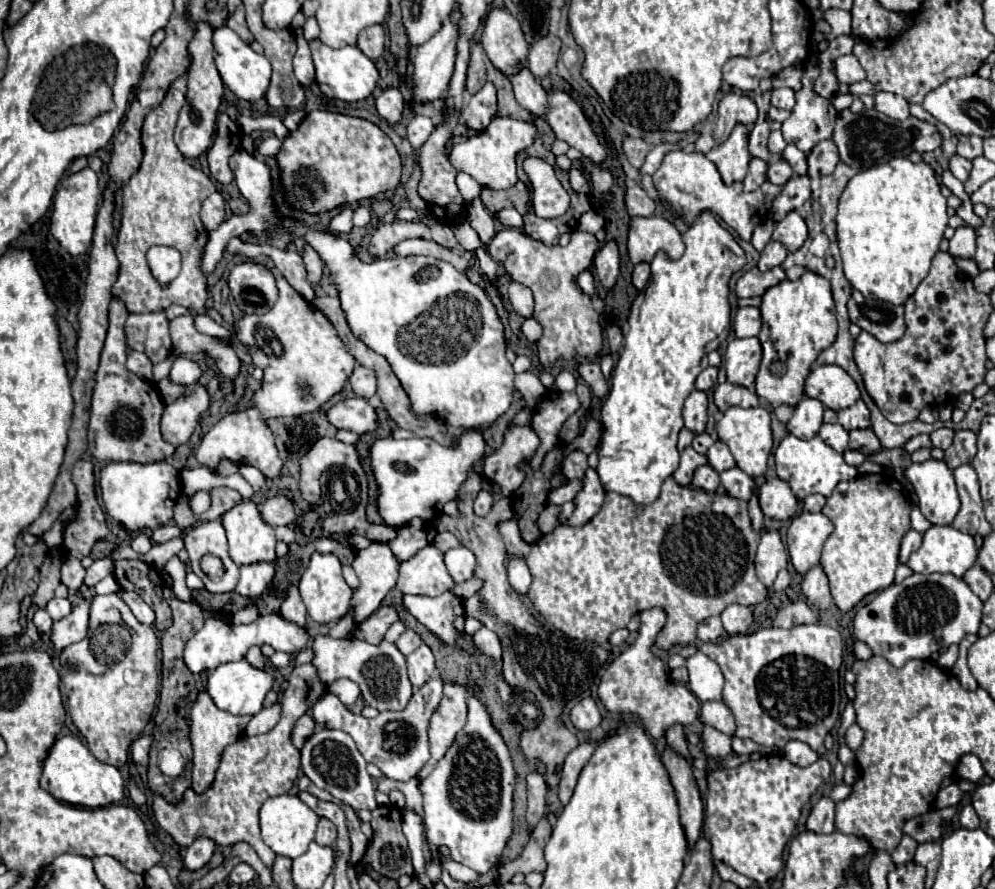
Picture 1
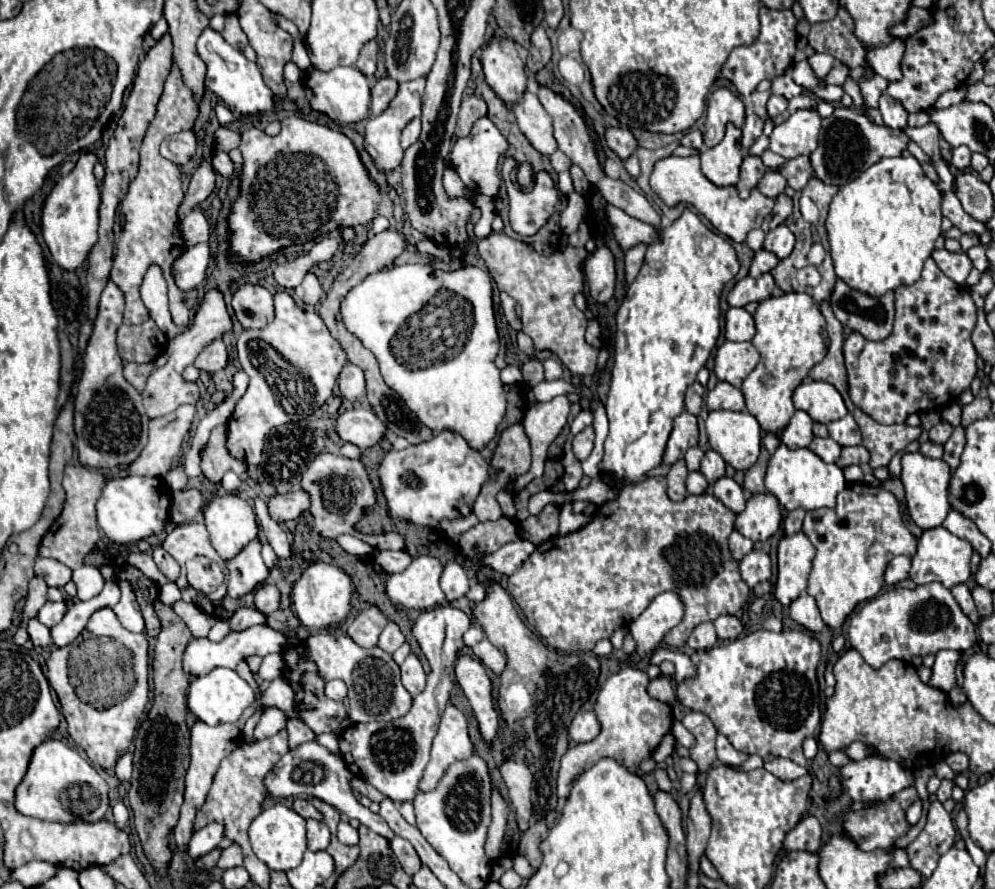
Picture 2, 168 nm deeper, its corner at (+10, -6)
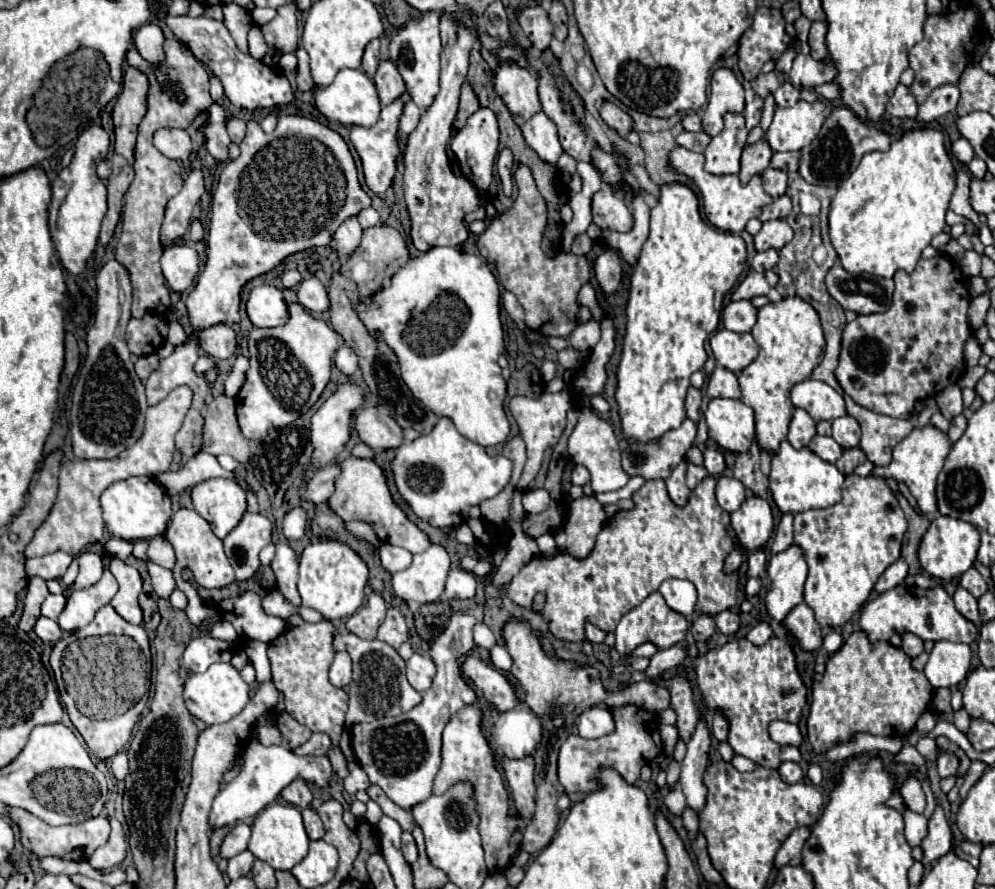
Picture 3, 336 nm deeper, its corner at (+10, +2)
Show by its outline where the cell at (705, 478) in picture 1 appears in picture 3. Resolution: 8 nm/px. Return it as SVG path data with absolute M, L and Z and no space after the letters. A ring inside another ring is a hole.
M689 464L687 466L687 486L693 490L703 478L707 476L707 470L703 466L695 466L695 464Z

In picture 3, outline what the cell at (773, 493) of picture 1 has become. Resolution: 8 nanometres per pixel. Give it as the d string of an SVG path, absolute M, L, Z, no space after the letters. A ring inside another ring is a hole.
M749 496L737 512L731 514L731 526L745 550L757 550L767 544L773 532L773 512L765 498Z

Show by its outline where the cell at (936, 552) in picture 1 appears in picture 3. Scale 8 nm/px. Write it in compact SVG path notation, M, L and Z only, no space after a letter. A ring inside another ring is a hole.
M935 516L919 544L919 562L929 576L941 582L951 582L953 578L959 578L973 566L977 558L977 548L979 548L979 532L973 524L955 520L951 516Z

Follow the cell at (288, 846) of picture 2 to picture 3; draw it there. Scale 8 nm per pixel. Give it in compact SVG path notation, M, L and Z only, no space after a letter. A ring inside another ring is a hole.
M271 804L263 812L259 812L251 826L251 840L249 850L263 862L267 862L275 870L291 870L295 864L299 864L309 846L309 836L303 826L301 810L291 804Z

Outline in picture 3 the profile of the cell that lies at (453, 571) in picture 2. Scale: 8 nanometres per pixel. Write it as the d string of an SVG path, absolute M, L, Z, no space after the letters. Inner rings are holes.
M451 568L445 582L445 598L453 598L453 600L473 598L475 588L477 588L477 578L471 572L463 568Z

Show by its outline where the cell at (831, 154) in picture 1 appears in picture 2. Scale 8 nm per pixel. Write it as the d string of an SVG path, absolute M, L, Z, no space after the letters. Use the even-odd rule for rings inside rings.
M797 156L793 160L787 160L779 172L785 176L787 184L793 188L793 190L803 190L805 184L809 182L809 178L813 176L811 172L811 160L809 156Z

